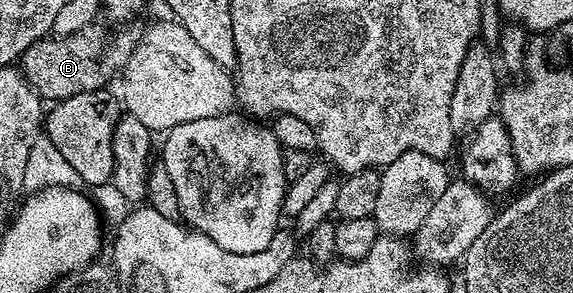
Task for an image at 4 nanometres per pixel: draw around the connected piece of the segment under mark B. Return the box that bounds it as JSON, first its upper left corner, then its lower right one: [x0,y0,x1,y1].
[19,23,143,103]

